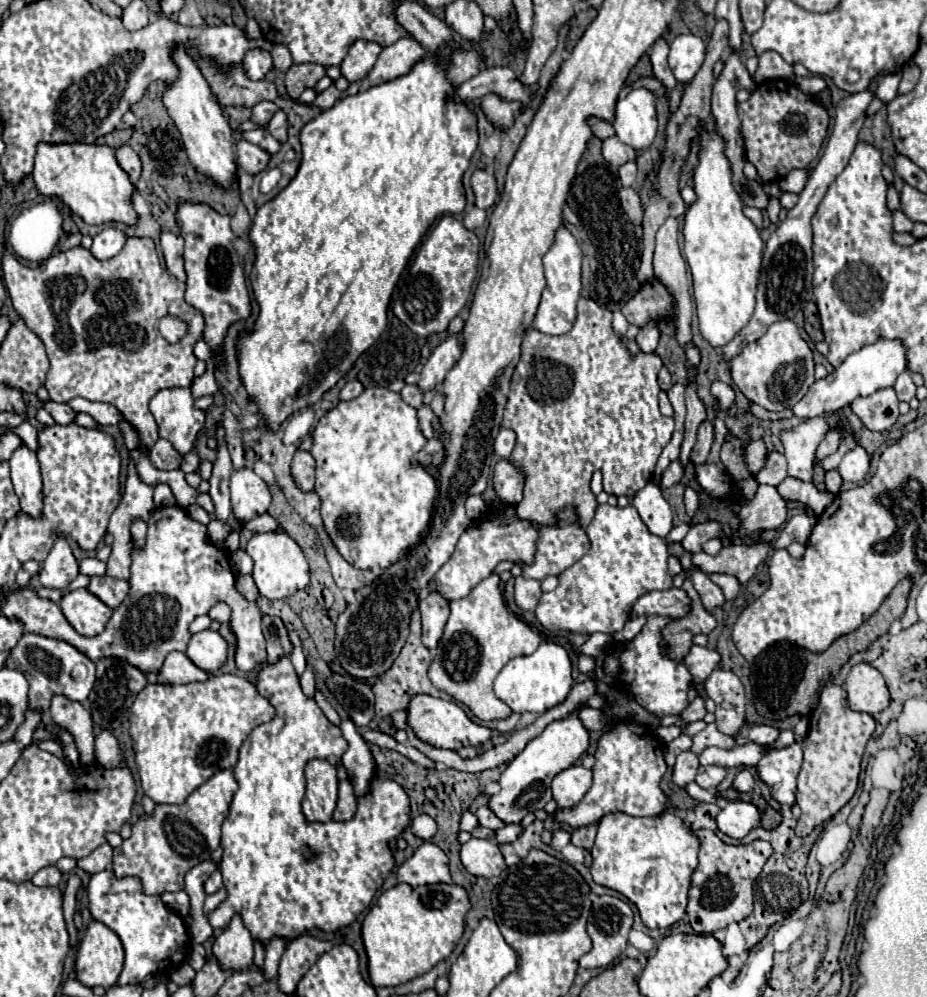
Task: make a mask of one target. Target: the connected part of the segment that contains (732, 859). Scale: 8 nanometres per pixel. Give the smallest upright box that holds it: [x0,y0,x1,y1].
[686,829,772,933]

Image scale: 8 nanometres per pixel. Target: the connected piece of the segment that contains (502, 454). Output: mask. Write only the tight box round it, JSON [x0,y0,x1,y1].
[494,429,516,459]

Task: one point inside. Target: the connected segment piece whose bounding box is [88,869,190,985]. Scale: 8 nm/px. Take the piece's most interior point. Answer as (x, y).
(155, 940)

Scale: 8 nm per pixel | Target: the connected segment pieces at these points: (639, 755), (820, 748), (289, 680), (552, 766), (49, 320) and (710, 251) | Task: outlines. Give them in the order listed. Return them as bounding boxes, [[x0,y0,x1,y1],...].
[[556,723,666,827],[796,685,874,837],[208,657,410,943],[488,707,590,823],[2,237,204,449],[683,123,762,347]]

